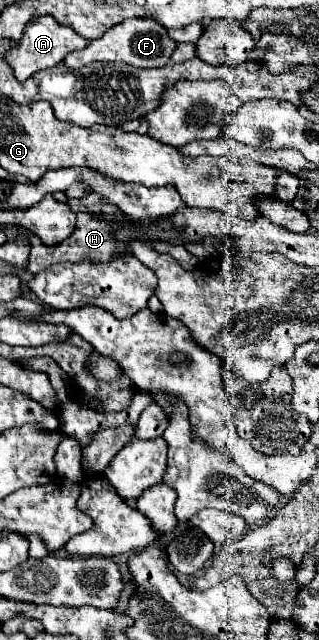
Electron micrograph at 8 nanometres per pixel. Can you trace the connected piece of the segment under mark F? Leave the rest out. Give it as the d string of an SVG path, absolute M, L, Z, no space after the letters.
M133 17L133 19L127 19L119 25L115 25L113 29L107 29L105 35L99 39L93 39L89 43L89 47L69 53L69 57L65 57L65 65L73 71L81 69L93 61L109 61L109 63L123 61L133 67L163 67L169 63L173 49L175 49L175 41L169 39L165 27L161 27L153 19Z

